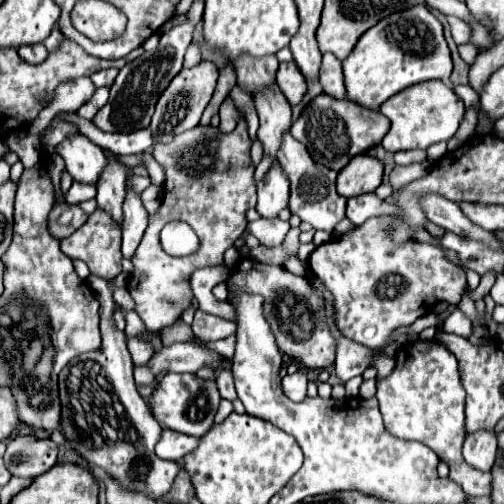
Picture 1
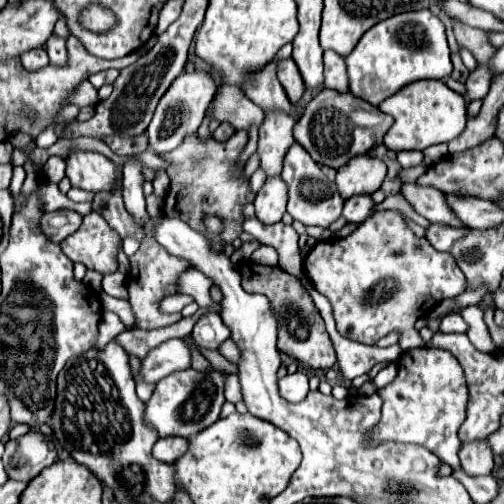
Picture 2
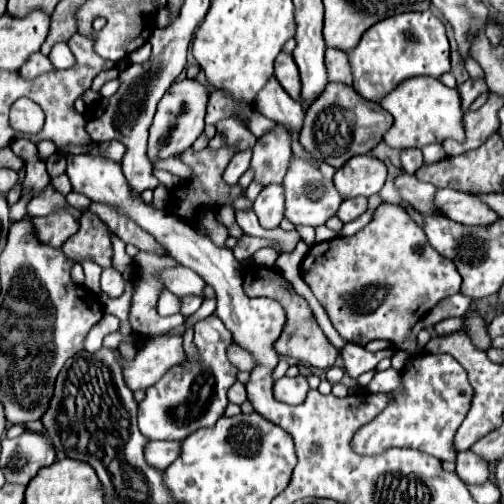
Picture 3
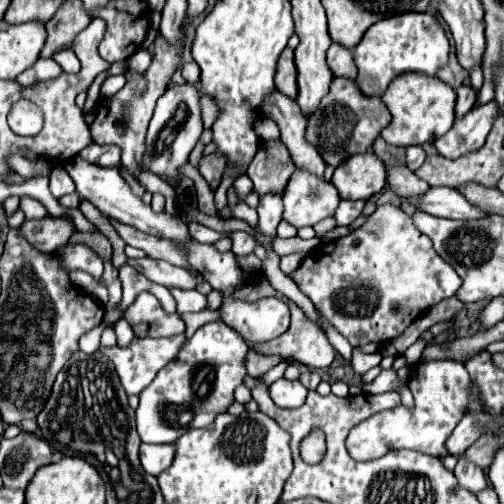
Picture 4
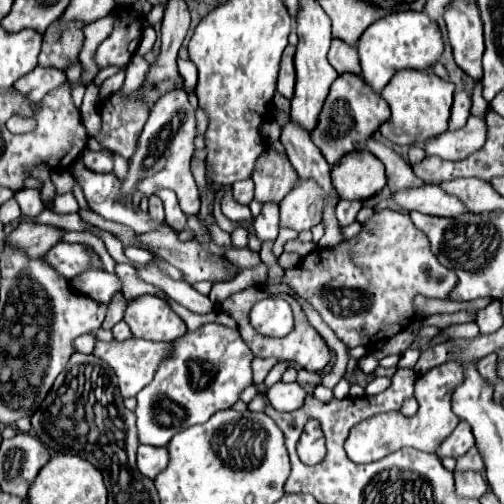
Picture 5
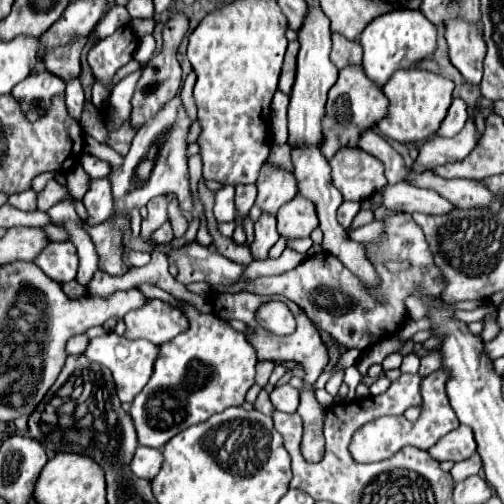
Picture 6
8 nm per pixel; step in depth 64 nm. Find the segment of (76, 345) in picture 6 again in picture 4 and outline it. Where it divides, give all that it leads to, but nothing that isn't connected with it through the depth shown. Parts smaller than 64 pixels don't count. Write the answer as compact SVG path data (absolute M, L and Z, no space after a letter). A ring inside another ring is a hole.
M102 322L100 326L96 326L96 328L92 328L88 334L84 334L82 338L80 338L80 350L82 352L86 352L86 354L90 354L92 350L98 350L100 348L100 336L102 336L102 332L106 330L106 322Z

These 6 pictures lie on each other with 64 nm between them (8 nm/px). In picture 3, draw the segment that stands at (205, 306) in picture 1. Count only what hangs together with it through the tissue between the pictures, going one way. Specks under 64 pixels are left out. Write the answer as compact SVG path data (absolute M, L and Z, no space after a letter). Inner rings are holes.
M176 266L176 268L164 270L162 280L164 280L166 288L176 296L190 296L192 294L192 296L204 298L206 282L196 272L192 272L190 268Z

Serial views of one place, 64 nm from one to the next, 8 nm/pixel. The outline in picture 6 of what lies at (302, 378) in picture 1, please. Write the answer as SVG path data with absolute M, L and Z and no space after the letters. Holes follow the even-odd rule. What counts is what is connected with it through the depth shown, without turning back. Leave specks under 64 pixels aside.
M290 384L286 386L276 386L270 392L270 402L274 404L276 410L280 412L296 412L298 402L300 402L300 392L296 388L292 388Z

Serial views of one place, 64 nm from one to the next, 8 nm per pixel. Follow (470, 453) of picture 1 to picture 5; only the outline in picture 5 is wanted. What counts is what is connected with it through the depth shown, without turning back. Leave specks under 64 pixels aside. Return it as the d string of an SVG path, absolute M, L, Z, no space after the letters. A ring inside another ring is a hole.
M454 472L456 478L456 492L458 496L468 496L468 498L480 498L488 490L488 482L482 476L482 472Z

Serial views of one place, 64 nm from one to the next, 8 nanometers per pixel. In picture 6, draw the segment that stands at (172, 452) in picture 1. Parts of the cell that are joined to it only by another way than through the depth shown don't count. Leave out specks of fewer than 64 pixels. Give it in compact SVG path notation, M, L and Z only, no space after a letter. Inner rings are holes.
M138 446L136 454L134 454L134 460L132 460L132 472L138 478L152 480L160 472L162 462L164 462L162 450L148 448L148 446Z

